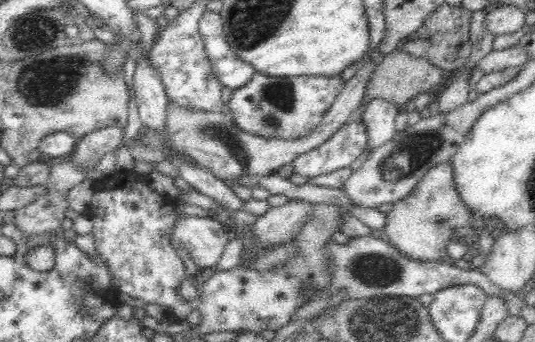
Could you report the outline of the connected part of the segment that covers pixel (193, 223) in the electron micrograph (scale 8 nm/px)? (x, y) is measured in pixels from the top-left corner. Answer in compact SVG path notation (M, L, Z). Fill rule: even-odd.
M183 216L172 231L181 248L187 249L199 269L217 267L229 237L223 225L208 216Z

